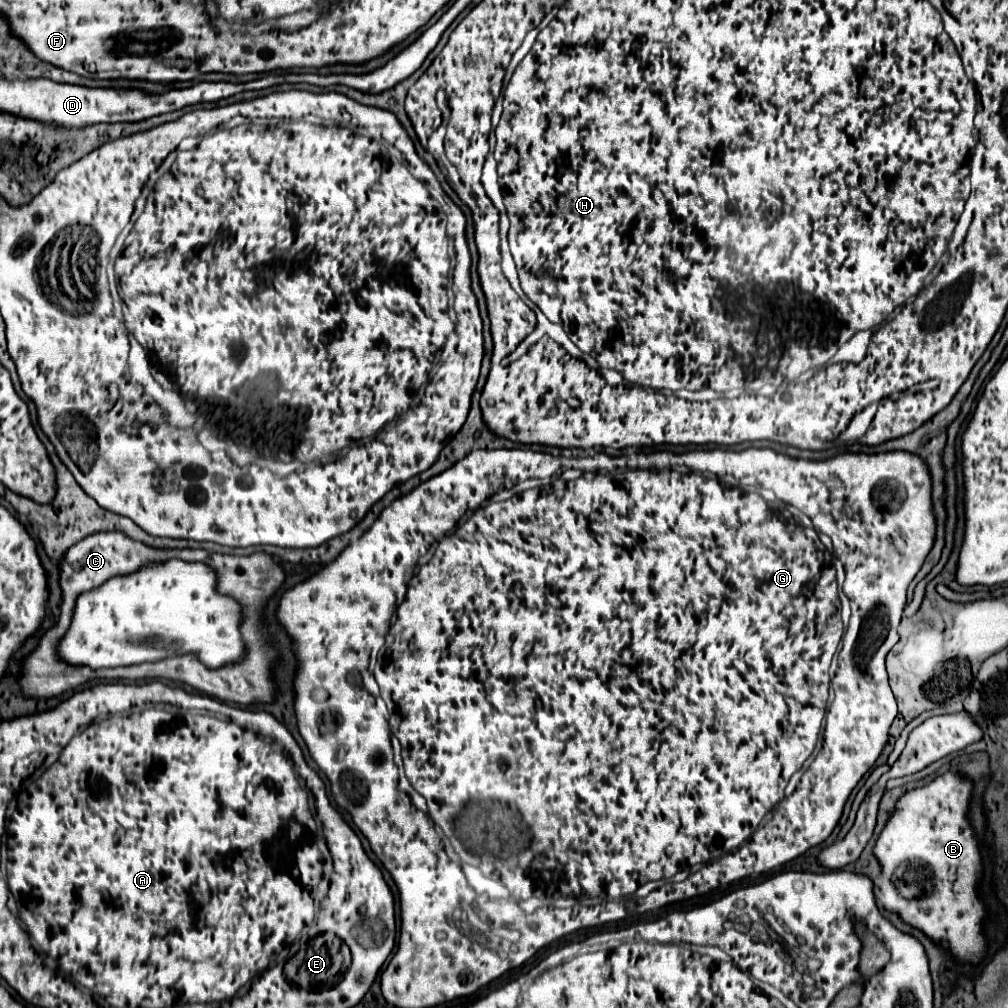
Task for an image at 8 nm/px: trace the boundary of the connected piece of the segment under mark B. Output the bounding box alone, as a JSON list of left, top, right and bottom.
[874,773,986,963]

